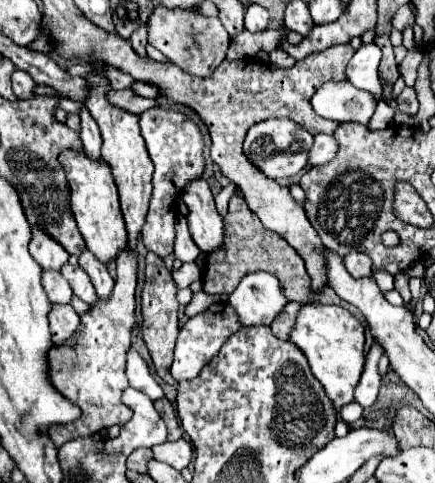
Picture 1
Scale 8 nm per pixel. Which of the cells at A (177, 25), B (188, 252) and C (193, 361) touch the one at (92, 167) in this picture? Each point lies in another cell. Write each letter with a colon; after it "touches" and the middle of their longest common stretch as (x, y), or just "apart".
A: apart
B: apart
C: apart

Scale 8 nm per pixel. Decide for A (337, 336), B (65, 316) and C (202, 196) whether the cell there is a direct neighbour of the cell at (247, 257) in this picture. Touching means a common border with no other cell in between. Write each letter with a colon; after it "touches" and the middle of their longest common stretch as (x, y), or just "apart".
A: touches (338, 306)
B: apart
C: touches (224, 239)

